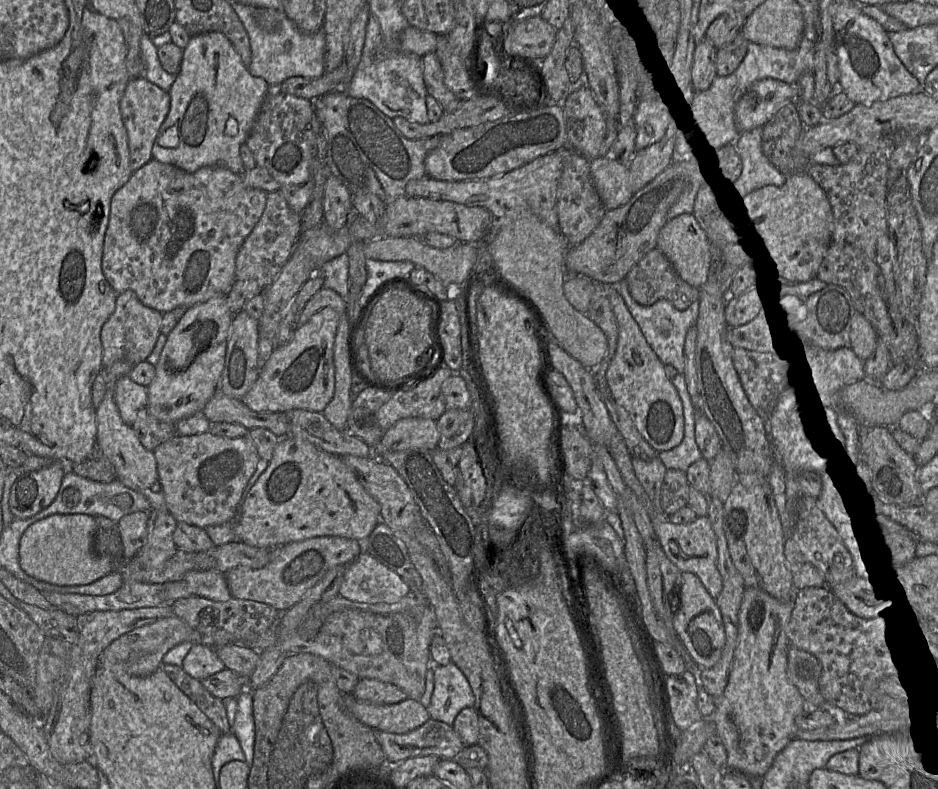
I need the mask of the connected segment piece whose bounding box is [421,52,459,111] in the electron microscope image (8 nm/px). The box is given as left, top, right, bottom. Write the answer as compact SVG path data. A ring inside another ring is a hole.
M434 52L421 58L423 79L428 95L434 97L444 111L453 111L459 99L444 84L442 66Z

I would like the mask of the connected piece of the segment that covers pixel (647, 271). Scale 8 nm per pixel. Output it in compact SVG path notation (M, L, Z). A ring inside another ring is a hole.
M657 248L647 253L625 276L631 297L642 306L650 306L666 299L678 310L685 310L698 301L699 289L684 282L676 273L666 256Z

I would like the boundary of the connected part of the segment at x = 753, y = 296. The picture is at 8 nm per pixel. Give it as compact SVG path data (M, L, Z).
M750 292L738 298L728 298L725 306L725 321L728 328L752 322L765 302L770 302L769 298L756 292Z

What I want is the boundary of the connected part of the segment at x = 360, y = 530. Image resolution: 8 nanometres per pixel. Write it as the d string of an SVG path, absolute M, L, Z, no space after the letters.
M283 437L264 473L250 490L234 529L235 541L257 548L285 546L323 536L366 540L380 523L381 506L359 482L342 456L326 452L301 438Z

